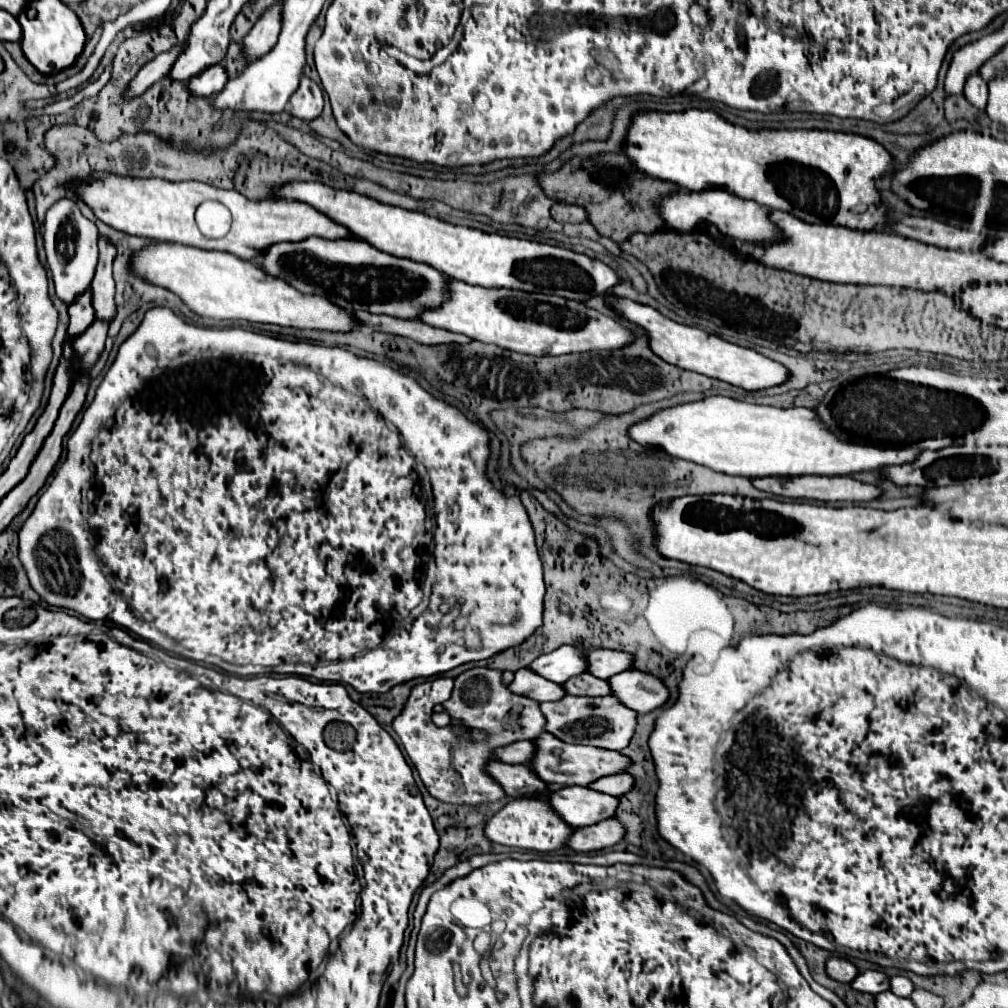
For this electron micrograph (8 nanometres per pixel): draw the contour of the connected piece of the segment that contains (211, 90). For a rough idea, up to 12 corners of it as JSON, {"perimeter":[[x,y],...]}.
{"perimeter":[[209,66],[187,82],[193,96],[211,98],[229,80],[225,68]]}

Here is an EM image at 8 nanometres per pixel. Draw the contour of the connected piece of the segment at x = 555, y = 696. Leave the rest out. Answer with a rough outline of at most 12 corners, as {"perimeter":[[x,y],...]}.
{"perimeter":[[527,668],[509,684],[517,696],[535,702],[563,698],[563,686],[547,682]]}

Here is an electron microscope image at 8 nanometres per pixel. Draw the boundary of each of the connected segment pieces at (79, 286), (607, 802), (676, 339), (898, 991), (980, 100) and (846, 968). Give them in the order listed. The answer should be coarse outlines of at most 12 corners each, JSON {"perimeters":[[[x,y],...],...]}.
{"perimeters":[[[75,200],[45,214],[57,296],[71,304],[97,266],[97,226]],[[565,786],[547,802],[567,826],[615,814],[619,800],[583,786]],[[611,306],[683,370],[743,390],[789,380],[785,366],[655,308]],[[905,976],[891,978],[891,992],[909,998],[913,984]],[[973,74],[965,98],[979,110],[987,104],[987,82]],[[829,958],[825,970],[833,980],[849,984],[857,968],[845,958]]]}

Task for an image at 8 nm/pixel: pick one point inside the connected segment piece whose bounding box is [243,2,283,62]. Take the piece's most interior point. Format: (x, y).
(263, 35)

